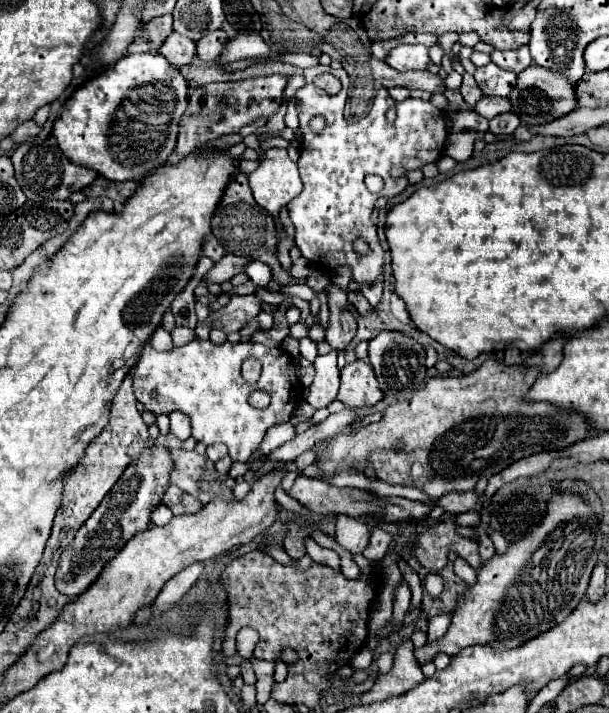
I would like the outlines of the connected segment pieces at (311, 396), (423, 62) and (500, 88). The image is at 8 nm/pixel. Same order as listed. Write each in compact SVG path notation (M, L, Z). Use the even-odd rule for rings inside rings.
M331 350L326 355L318 355L314 361L315 376L305 391L304 400L315 409L327 407L337 397L340 387L337 355L336 350Z
M397 45L395 49L389 51L389 55L385 57L385 63L397 71L423 71L429 67L431 59L429 59L429 47L427 45Z
M489 63L485 67L479 67L475 71L475 81L481 87L481 91L485 95L501 95L501 97L509 97L511 89L515 87L517 81L517 73L515 71L507 71L501 69L495 63Z

